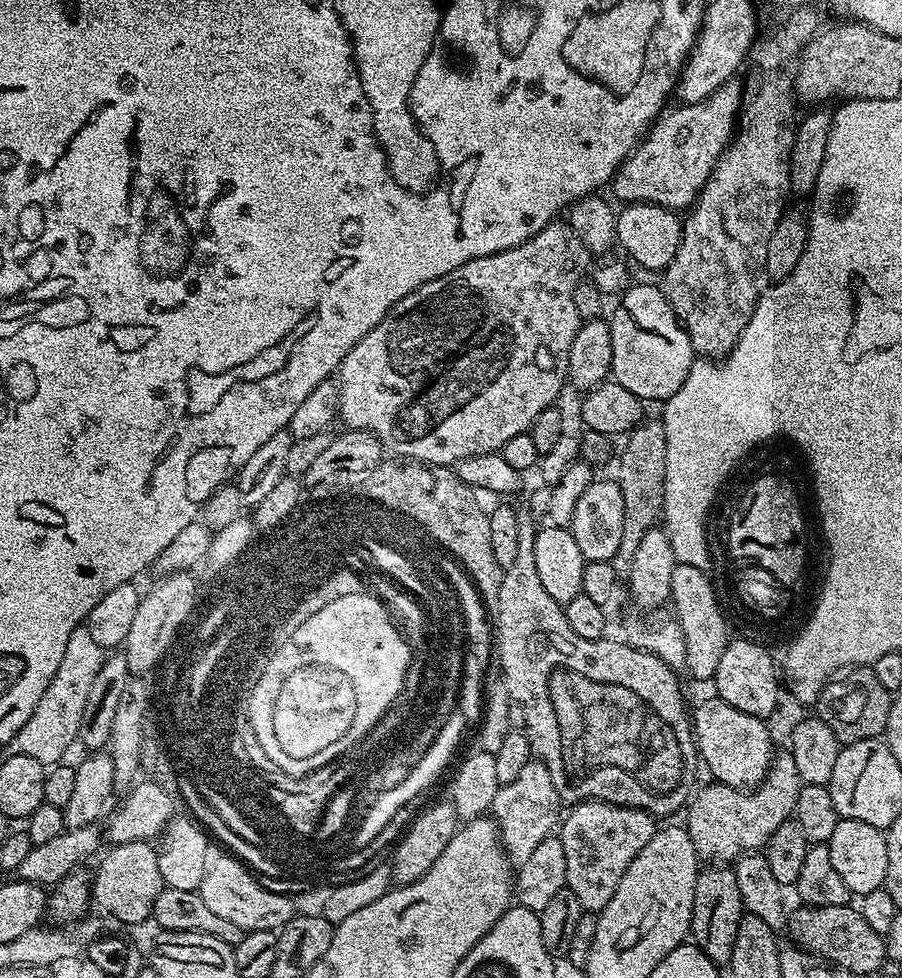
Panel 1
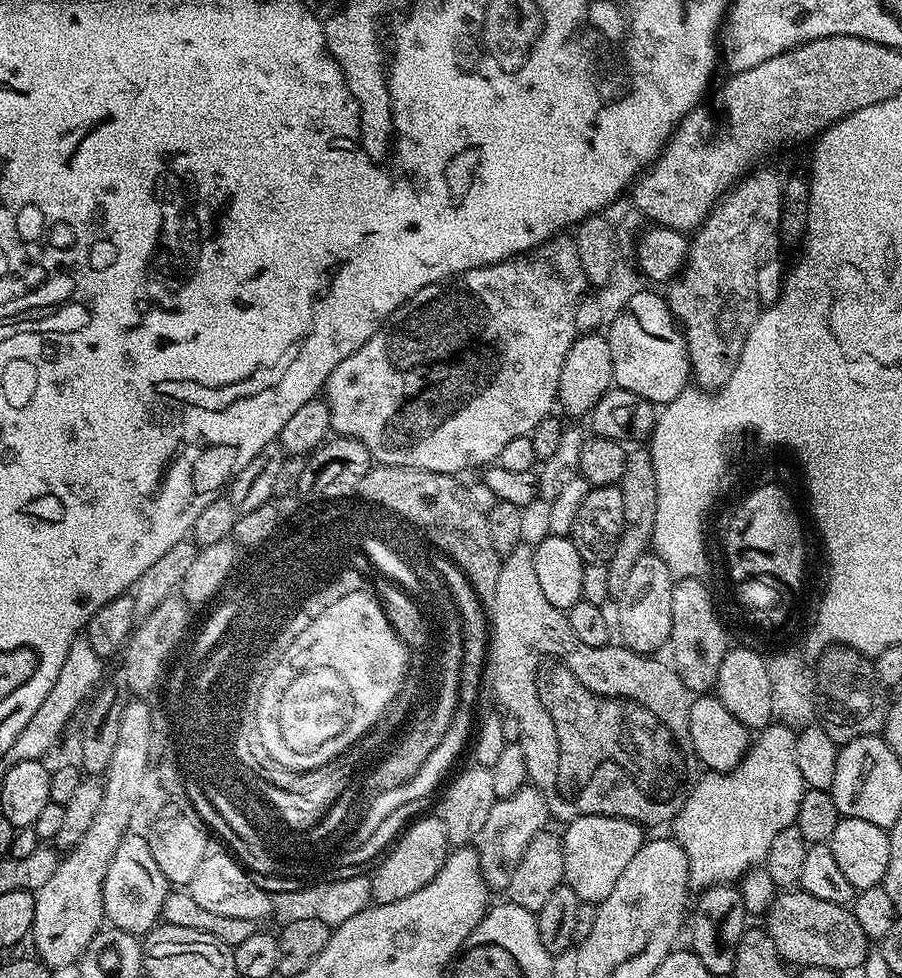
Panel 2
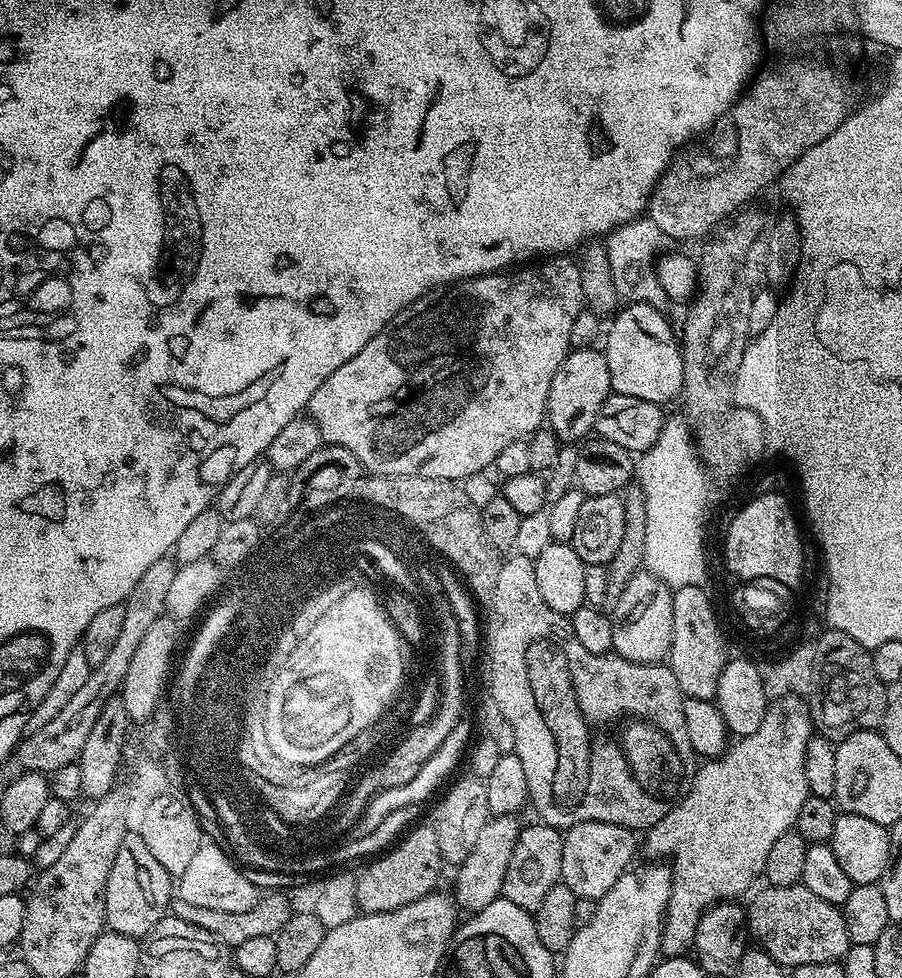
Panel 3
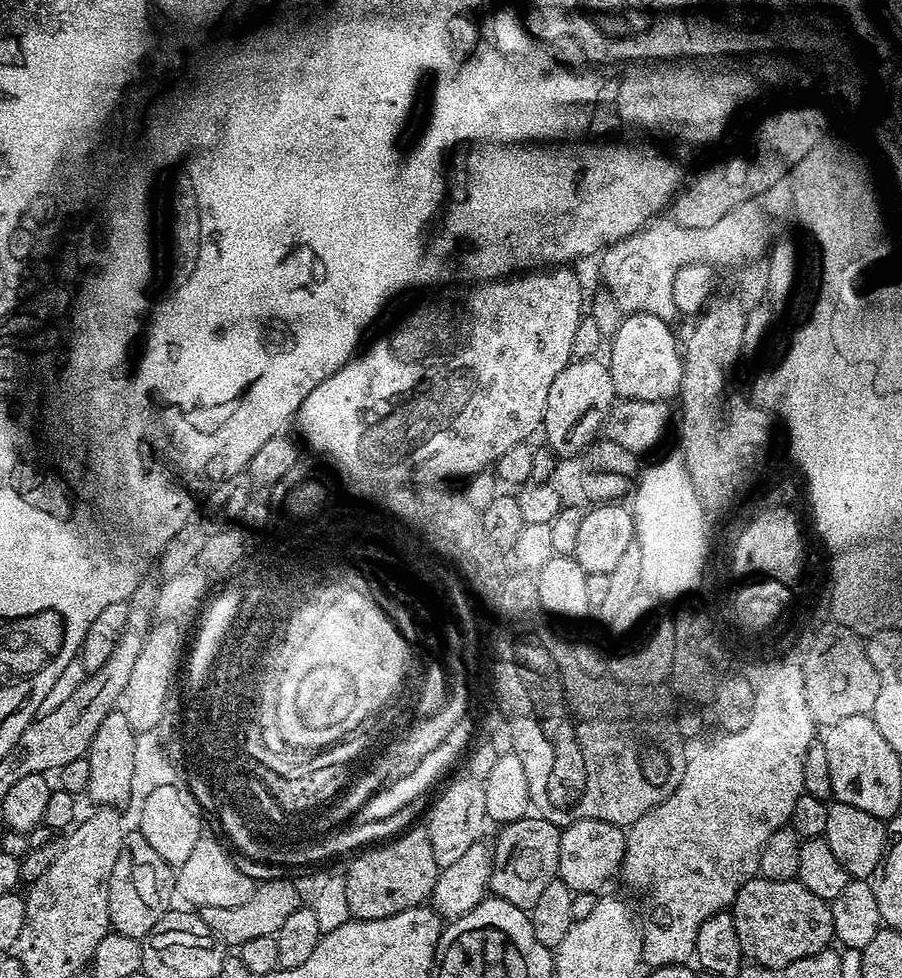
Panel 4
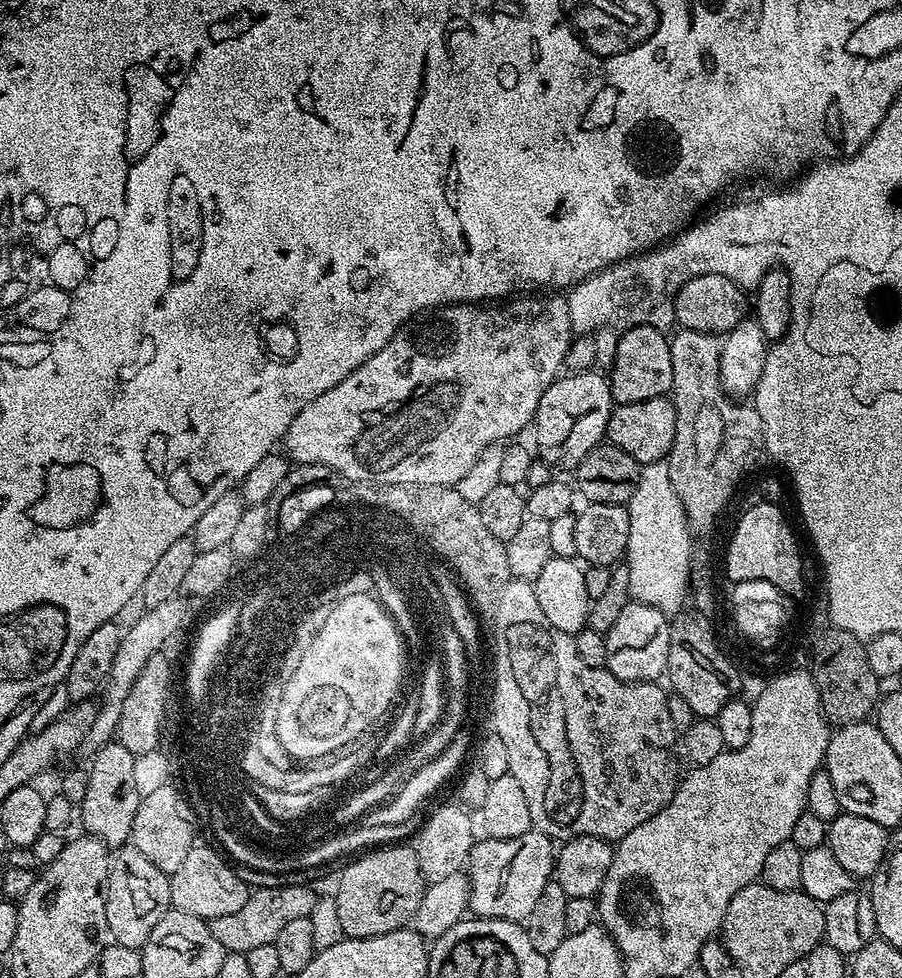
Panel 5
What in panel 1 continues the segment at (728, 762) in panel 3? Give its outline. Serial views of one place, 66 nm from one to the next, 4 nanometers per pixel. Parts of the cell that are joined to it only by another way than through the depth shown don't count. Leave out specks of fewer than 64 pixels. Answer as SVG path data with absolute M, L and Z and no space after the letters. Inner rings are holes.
M788 750L773 759L768 775L757 788L745 790L708 782L704 789L701 787L691 797L686 808L686 829L699 859L704 862L732 862L745 853L763 849L770 834L774 834L774 830L778 830L778 826L795 813L801 787L798 766L794 766L794 758Z

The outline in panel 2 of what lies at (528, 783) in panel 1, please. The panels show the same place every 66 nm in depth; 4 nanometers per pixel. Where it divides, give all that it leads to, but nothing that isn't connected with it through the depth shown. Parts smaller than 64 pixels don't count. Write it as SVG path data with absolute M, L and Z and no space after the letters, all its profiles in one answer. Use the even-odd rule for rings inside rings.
M525 786L514 794L501 796L496 799L494 806L490 806L490 810L486 814L486 826L482 826L478 837L480 869L482 870L484 881L487 882L489 889L507 889L510 878L514 878L514 870L518 870L518 862L522 862L522 854L526 854L526 846L536 835L545 831L547 824L544 823L549 823L549 820L550 817L548 807L544 801L544 795L542 795L535 786Z

